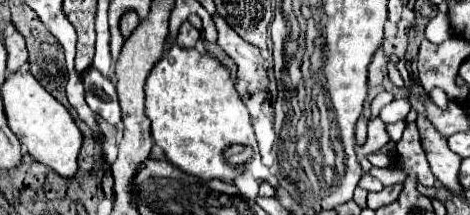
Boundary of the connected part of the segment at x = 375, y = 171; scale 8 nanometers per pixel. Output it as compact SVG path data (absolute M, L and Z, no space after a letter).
M371 167L369 171L373 177L377 177L383 185L393 185L393 183L403 183L407 175L404 171L398 169L379 169L379 167Z

